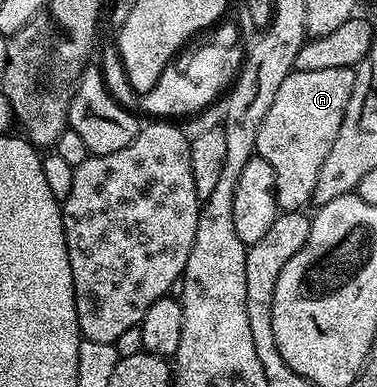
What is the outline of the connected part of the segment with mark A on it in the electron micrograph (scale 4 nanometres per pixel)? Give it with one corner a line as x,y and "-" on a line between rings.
354,67
341,69
313,69
312,71
292,71
285,81
281,81
281,89
277,89
277,97
273,97
273,105
269,105
269,113
265,113
265,121
261,121
261,129
257,129
256,156
269,165
273,165
275,178
275,200
279,203
280,212
301,211
311,203
313,185
317,183
317,172
325,162
325,156
337,141
337,129
341,129
341,121
345,117
345,109
349,105
349,97
353,93
355,80

